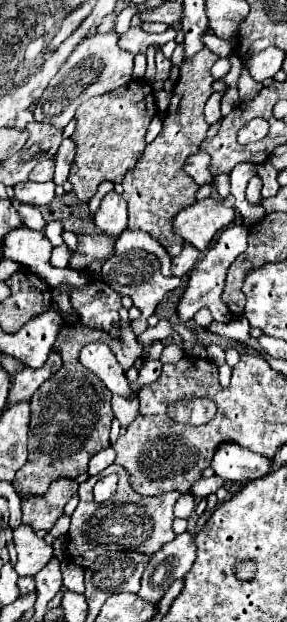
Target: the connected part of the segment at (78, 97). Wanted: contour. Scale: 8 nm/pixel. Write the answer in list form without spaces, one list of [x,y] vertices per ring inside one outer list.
[[[115,31],[95,33],[91,37],[85,37],[75,47],[75,51],[67,59],[67,63],[59,69],[59,73],[51,79],[51,83],[43,91],[43,95],[37,99],[37,103],[35,103],[35,121],[55,123],[55,125],[65,127],[75,117],[75,111],[77,111],[79,103],[83,103],[91,97],[115,91],[123,85],[129,85],[131,75],[133,75],[133,55],[123,51],[117,45],[119,37],[121,35],[115,33]]]

